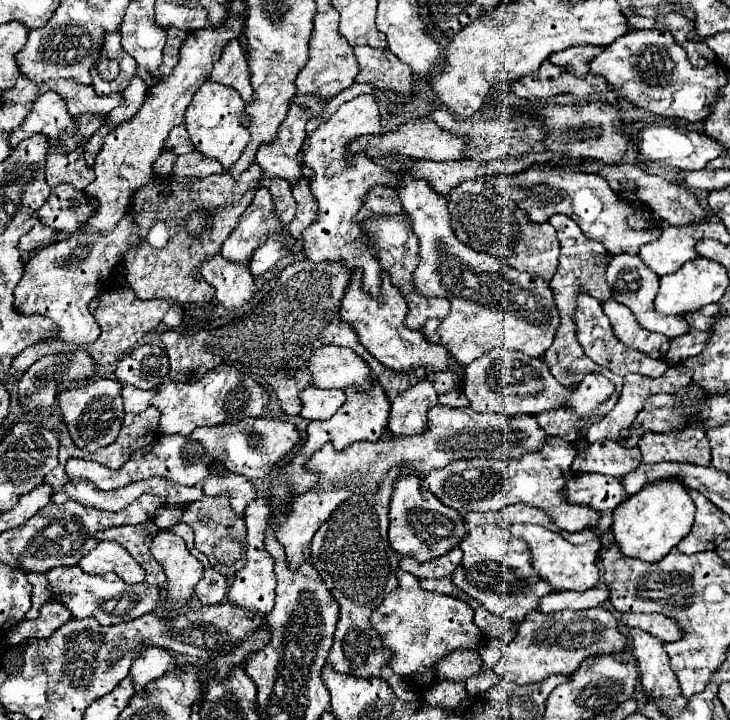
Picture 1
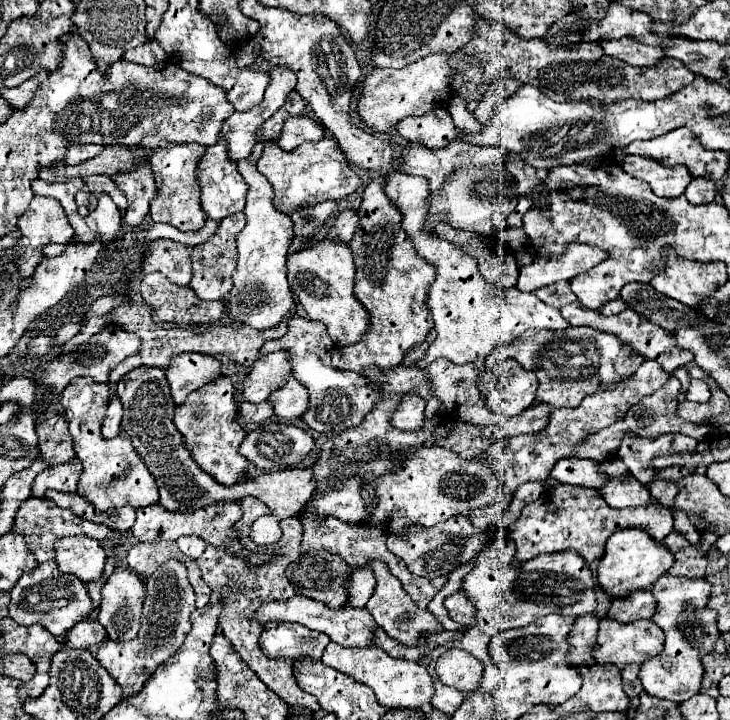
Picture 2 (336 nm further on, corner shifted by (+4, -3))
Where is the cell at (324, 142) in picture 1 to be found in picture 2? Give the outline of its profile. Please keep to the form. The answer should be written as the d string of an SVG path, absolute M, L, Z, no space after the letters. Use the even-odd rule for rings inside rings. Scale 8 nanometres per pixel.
M288 116L284 120L284 128L278 138L278 146L282 150L294 150L306 140L322 140L322 138L324 138L322 126L310 120L308 116Z

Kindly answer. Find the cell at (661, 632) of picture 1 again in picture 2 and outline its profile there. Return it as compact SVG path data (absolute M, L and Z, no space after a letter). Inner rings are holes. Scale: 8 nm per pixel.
M606 616L600 620L592 658L596 664L614 664L614 666L644 664L646 660L658 656L662 652L662 648L664 648L664 632L652 620L638 620L632 624L620 624L620 622Z

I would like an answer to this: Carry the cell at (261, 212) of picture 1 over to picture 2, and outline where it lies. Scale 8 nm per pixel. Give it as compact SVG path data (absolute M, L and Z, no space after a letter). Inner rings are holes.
M220 138L220 142L216 142L214 146L208 146L206 152L202 154L202 158L198 160L198 182L202 188L202 200L200 202L202 202L204 212L210 218L222 220L222 218L232 216L244 208L248 186L246 186L244 178L238 174L236 162L230 160L224 138Z

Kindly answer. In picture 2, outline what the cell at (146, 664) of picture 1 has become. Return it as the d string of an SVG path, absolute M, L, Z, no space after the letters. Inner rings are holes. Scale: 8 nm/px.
M116 568L112 576L104 582L102 586L102 604L98 608L98 622L106 628L108 638L116 642L126 642L138 636L140 628L140 612L142 612L142 602L146 596L144 582L138 574L134 574L128 568Z

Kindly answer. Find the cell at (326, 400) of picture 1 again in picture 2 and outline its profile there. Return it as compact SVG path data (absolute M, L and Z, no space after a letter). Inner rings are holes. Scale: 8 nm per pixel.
M290 376L282 388L278 388L270 394L268 400L270 400L270 404L272 404L278 418L296 420L306 412L308 390L298 380L294 380Z

